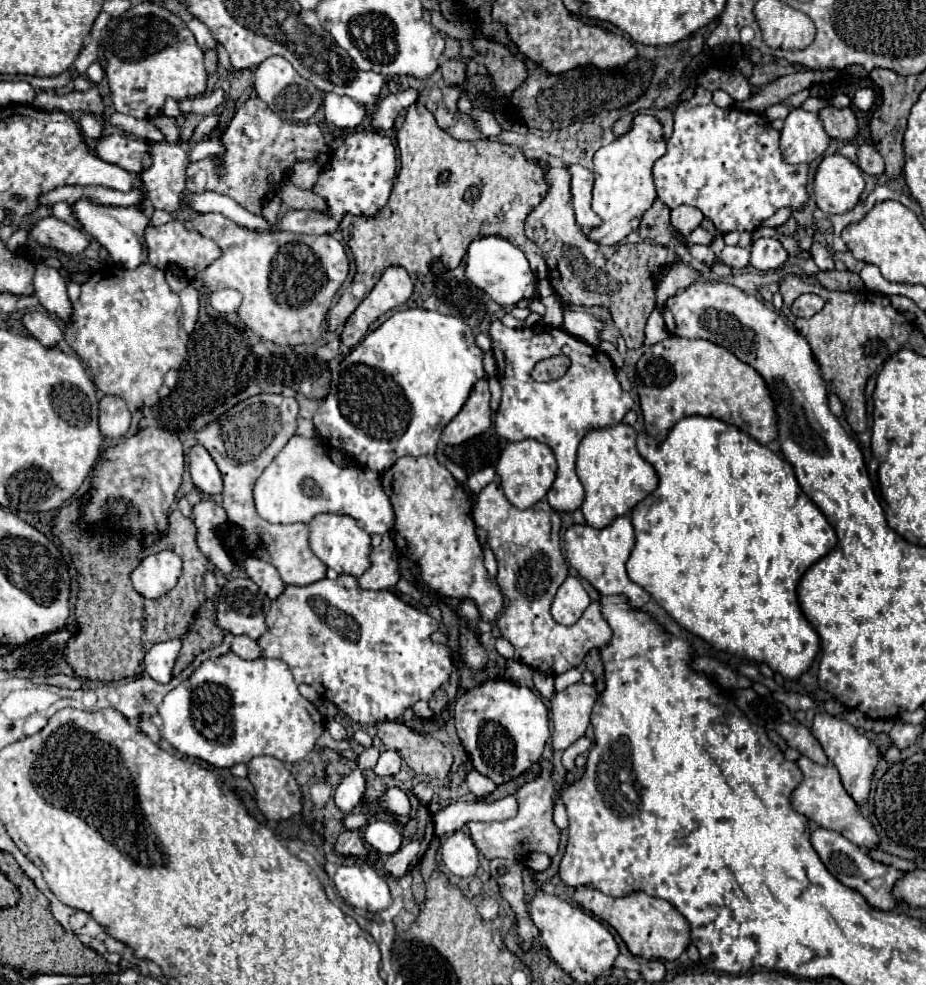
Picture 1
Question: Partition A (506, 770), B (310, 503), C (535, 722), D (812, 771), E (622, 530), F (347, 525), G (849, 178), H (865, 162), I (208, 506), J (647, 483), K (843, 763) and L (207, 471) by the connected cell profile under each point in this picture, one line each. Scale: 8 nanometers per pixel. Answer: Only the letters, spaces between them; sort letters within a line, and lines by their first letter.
A C
B
D
E
F
G
H
I
J
K
L

